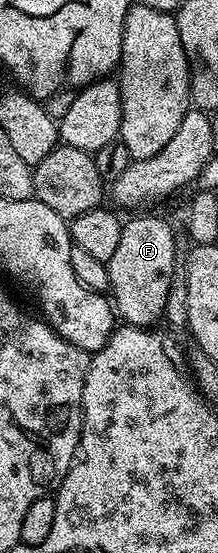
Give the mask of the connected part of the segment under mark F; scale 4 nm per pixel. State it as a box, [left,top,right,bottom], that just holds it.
[106,214,177,328]

